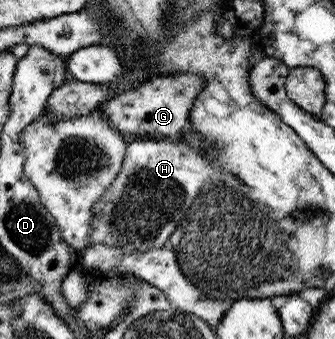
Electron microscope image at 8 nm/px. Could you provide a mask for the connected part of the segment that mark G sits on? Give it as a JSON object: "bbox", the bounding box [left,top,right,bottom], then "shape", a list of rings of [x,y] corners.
{"bbox":[98,75,205,142],"shape":[[[158,75],[137,88],[122,91],[106,100],[98,107],[98,111],[111,128],[119,131],[127,141],[142,137],[174,142],[181,139],[181,131],[188,129],[186,121],[189,120],[189,109],[204,86],[205,79],[201,75]]]}

